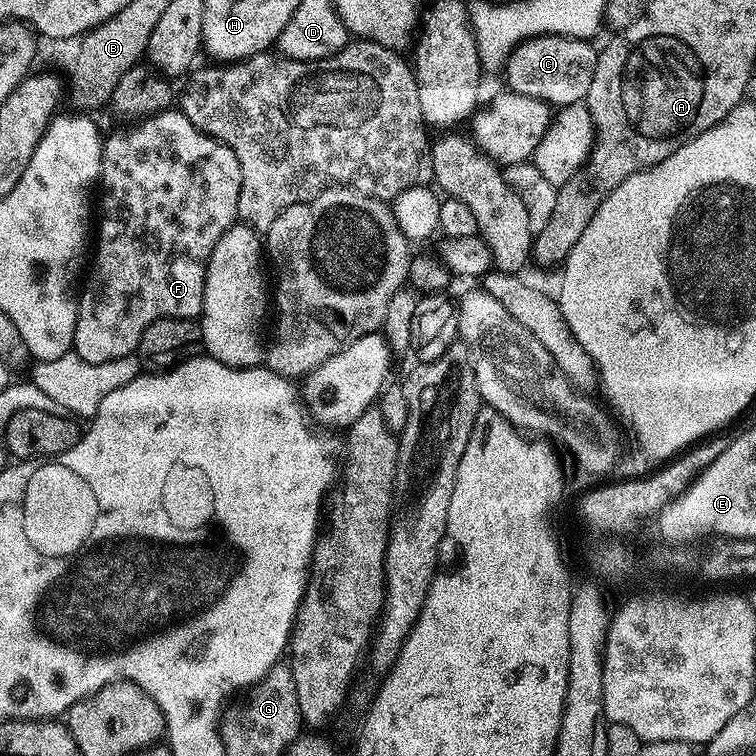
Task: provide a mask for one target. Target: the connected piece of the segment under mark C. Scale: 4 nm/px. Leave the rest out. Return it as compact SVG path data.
M535 36L523 40L512 51L502 70L502 76L508 79L507 87L511 91L538 98L543 104L578 104L587 101L590 82L594 82L598 52L592 46L589 41L575 40L572 36Z

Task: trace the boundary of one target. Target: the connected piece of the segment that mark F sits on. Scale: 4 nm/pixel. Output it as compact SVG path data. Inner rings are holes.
M179 110L160 112L157 116L149 116L137 123L133 132L116 132L112 137L104 140L102 162L100 163L99 191L104 191L104 197L98 200L98 235L94 240L94 256L96 252L96 265L88 276L88 285L83 285L78 296L76 306L76 329L72 346L74 352L88 363L104 363L111 360L122 359L124 356L133 355L139 349L140 339L150 326L159 320L190 320L199 317L204 308L204 283L208 259L216 243L222 238L227 228L237 223L240 211L238 210L238 194L242 186L242 170L238 166L238 158L234 158L234 150L213 136L207 136L186 114Z

